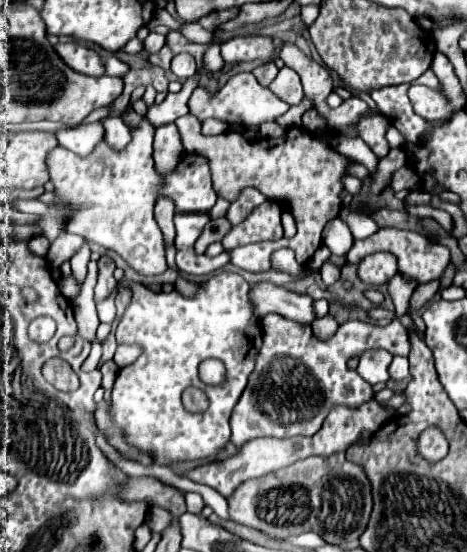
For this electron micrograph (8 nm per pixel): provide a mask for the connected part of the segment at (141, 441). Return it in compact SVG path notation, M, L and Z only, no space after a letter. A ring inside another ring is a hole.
M221 271L211 279L199 283L193 297L181 295L177 289L171 293L151 291L145 285L133 287L131 303L127 305L117 329L117 343L137 343L143 347L143 355L119 371L111 393L111 415L117 425L125 431L127 441L149 453L155 463L167 465L173 461L189 461L215 455L231 435L229 415L245 389L247 377L253 371L253 359L261 347L259 321L253 317L249 305L249 283L235 273ZM205 359L219 359L225 363L225 381L219 385L205 385L199 379L199 363ZM185 387L199 387L209 397L209 409L205 413L189 413L181 403L181 393Z

